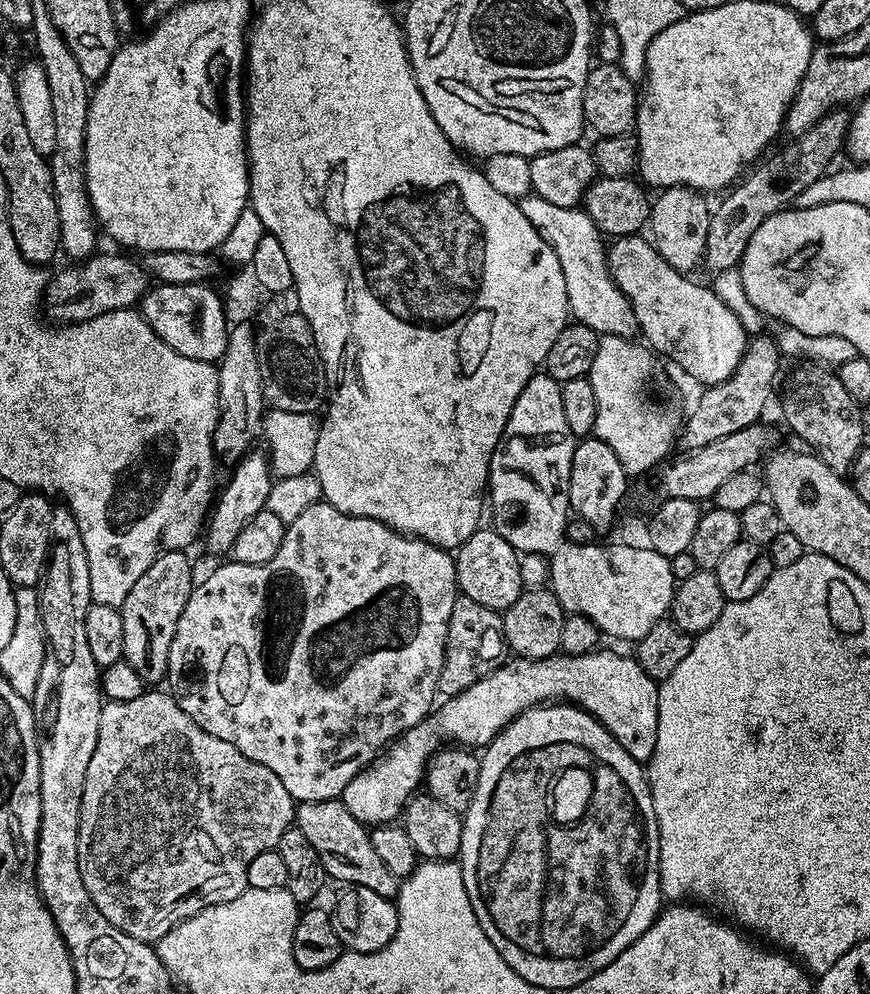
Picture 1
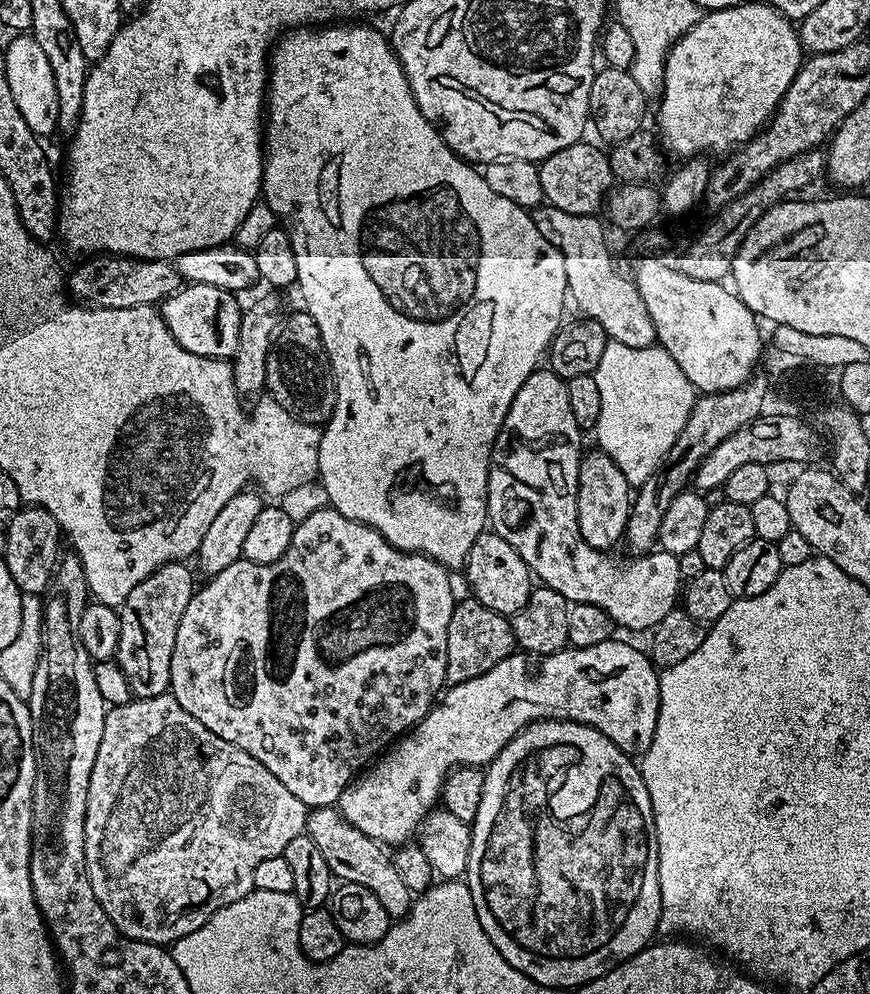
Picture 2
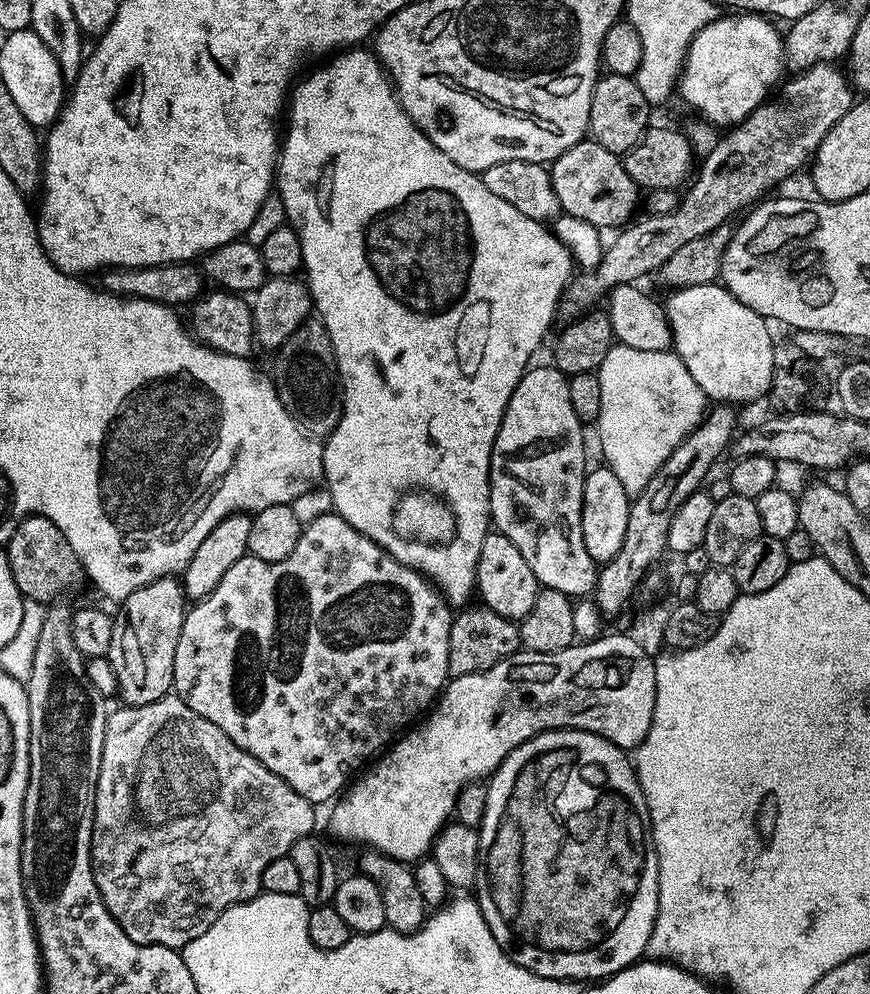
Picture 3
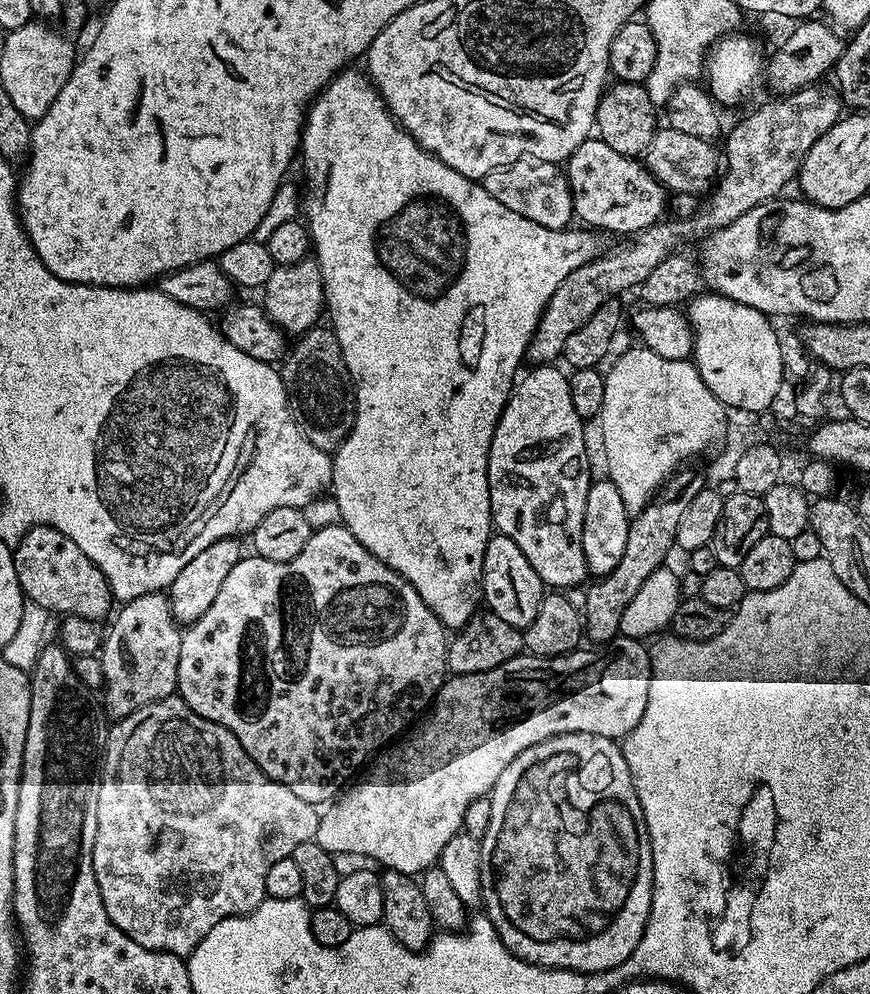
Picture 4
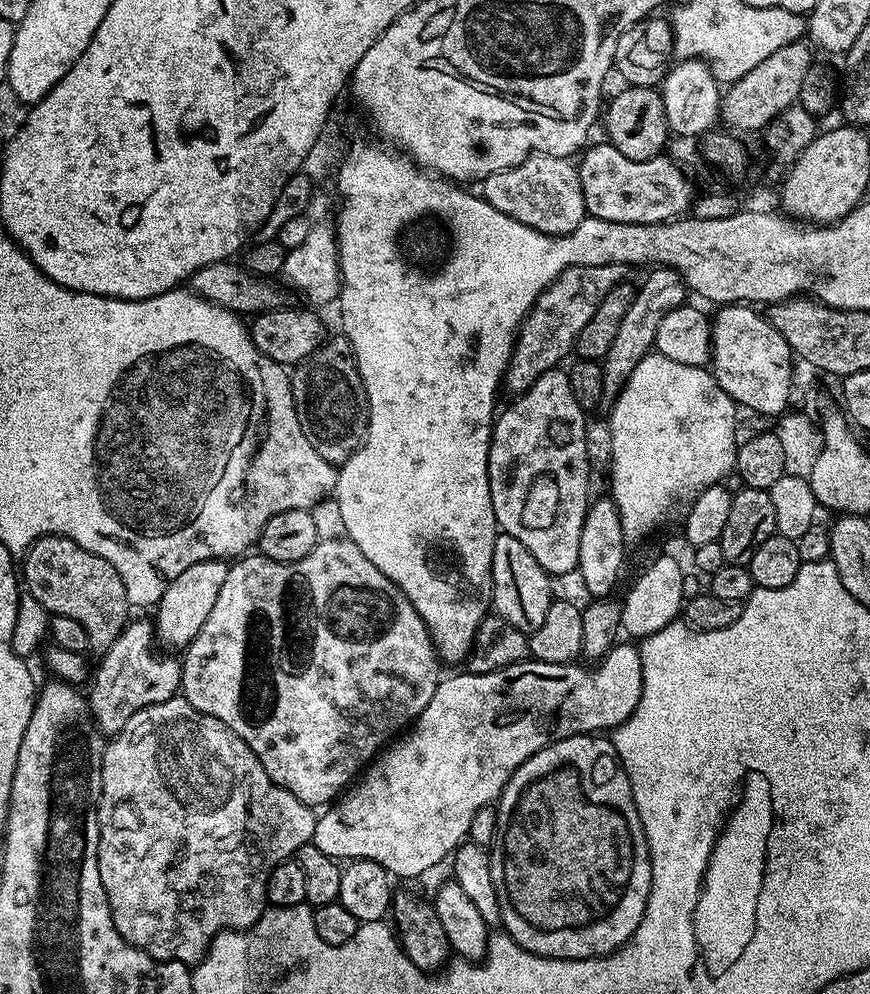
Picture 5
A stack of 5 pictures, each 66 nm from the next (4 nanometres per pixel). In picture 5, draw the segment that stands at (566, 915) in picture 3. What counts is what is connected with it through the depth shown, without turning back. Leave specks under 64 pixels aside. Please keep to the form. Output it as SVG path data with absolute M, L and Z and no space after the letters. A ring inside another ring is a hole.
M581 734L565 740L556 740L547 744L538 754L526 758L518 770L514 770L508 784L500 793L495 805L496 826L498 829L498 845L504 851L500 864L492 869L492 878L496 881L496 897L500 903L500 922L503 931L507 932L518 946L536 956L549 956L555 960L589 960L591 956L606 956L621 948L636 933L638 922L642 922L648 892L652 889L652 859L648 853L648 843L642 830L642 822L638 818L638 810L634 806L634 794L624 773L611 739L600 734Z

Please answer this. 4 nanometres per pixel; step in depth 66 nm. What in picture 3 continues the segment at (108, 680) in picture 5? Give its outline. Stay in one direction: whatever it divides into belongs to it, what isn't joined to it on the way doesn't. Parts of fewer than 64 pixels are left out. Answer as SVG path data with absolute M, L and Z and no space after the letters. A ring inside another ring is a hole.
M175 575L163 576L138 590L134 594L123 597L120 613L115 613L114 638L110 638L108 661L114 666L114 675L120 687L118 696L127 707L137 708L150 702L158 702L158 698L169 695L173 691L174 650L178 650L178 634L182 634L182 622L186 611L184 585Z

